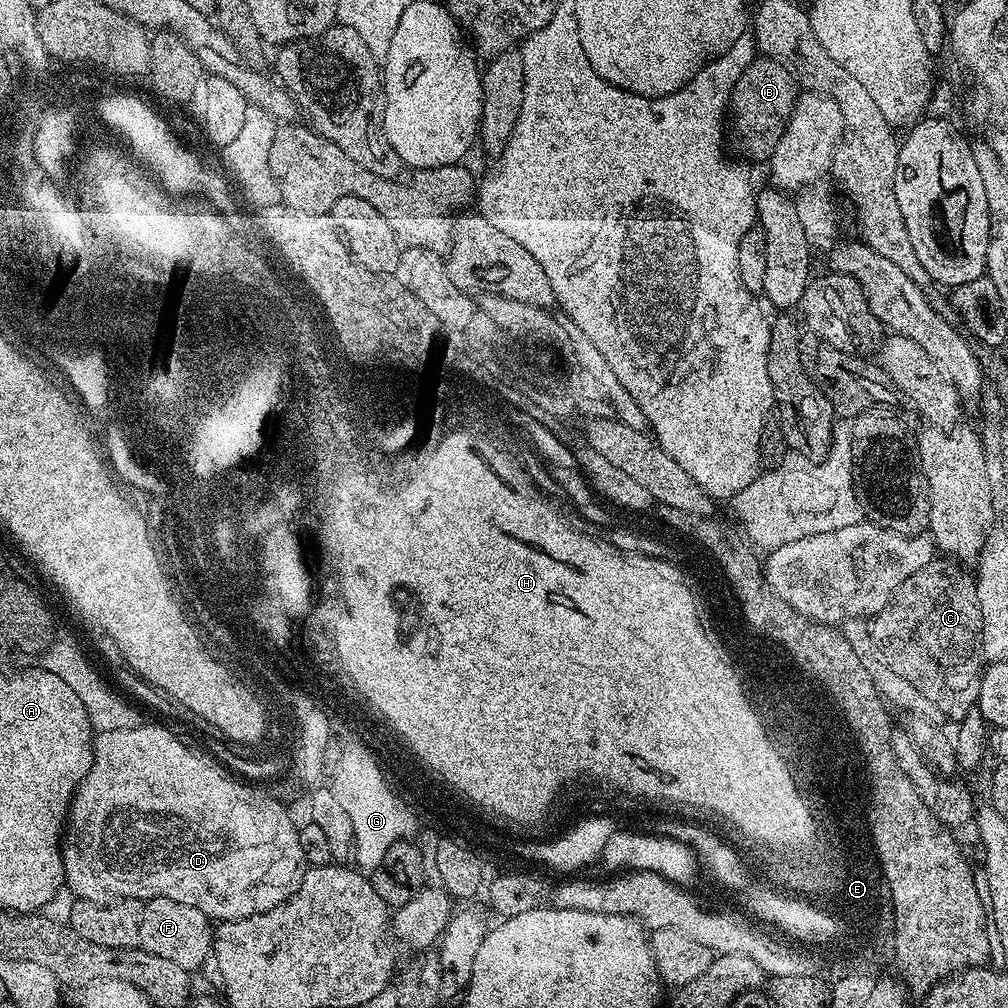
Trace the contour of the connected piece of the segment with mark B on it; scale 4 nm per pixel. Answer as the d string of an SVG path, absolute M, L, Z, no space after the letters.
M754 58L750 66L738 78L738 82L732 91L730 101L730 124L736 127L736 144L752 160L771 161L772 151L778 146L778 142L784 133L784 125L788 123L798 103L798 85L796 77L791 70L778 63L777 60L767 58Z

